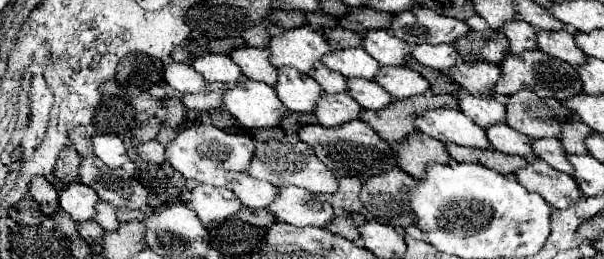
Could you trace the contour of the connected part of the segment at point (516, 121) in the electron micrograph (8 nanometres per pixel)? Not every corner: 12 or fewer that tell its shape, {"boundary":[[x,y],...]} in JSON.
{"boundary":[[533,91],[511,95],[507,125],[531,139],[559,139],[573,111]]}

